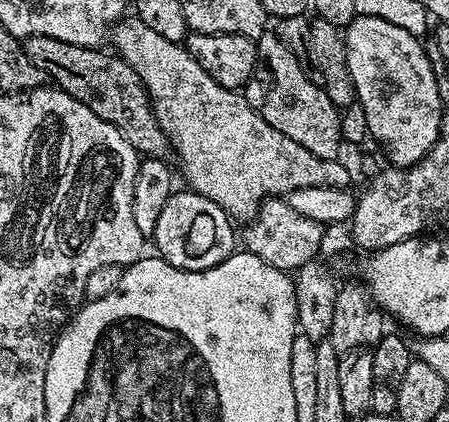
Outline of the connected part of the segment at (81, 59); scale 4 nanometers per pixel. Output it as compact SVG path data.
M42 35L24 40L23 46L27 57L31 57L31 62L43 69L46 80L52 81L60 90L75 97L75 101L87 105L87 109L103 117L103 121L118 127L126 141L142 156L151 159L166 158L170 150L169 138L157 123L149 93L145 90L143 81L131 69L131 65L123 62L120 55L104 55L104 50L96 47L67 45L63 41L55 41L55 37Z

